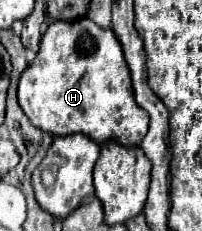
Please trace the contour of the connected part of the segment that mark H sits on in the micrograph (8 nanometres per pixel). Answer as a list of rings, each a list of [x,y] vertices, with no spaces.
[[[88,17],[76,21],[50,23],[46,33],[42,35],[40,49],[32,65],[28,65],[28,69],[20,75],[18,103],[24,109],[30,123],[50,135],[86,133],[100,145],[104,141],[118,141],[120,145],[134,147],[140,145],[142,137],[148,131],[148,113],[142,111],[134,99],[130,69],[126,65],[118,37],[112,29],[104,29]]]

